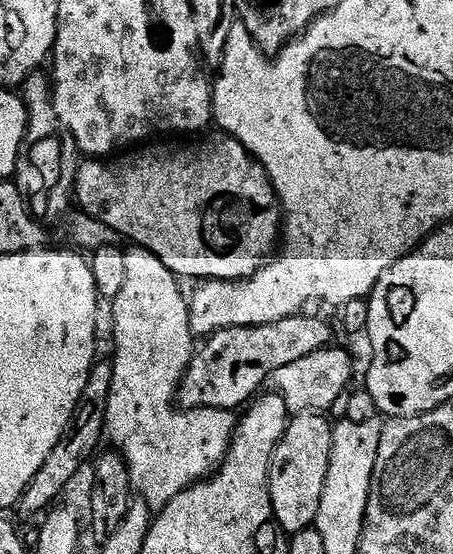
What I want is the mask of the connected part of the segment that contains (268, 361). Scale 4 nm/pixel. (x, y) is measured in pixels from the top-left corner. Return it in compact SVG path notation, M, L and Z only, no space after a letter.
M299 313L290 315L287 319L278 319L268 325L259 327L229 327L223 331L216 331L205 340L206 343L197 348L194 358L190 360L186 371L182 374L182 380L176 387L178 403L183 412L203 409L217 409L220 411L234 411L241 403L247 404L258 392L258 385L262 381L262 371L273 373L284 369L284 365L292 365L304 357L308 357L317 351L325 351L331 346L334 339L334 331L322 319L314 315Z

